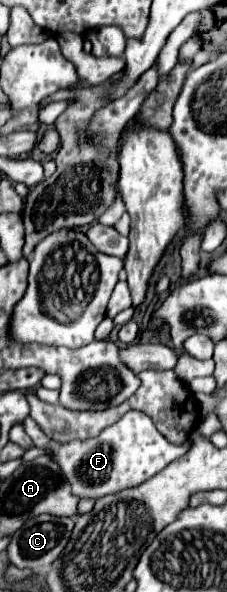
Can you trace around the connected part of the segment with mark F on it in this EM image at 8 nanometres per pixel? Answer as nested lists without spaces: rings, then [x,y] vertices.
[[[128,411],[114,425],[104,429],[98,437],[86,441],[76,439],[60,443],[56,439],[50,439],[30,417],[24,421],[24,429],[32,437],[36,447],[50,451],[50,459],[60,465],[64,479],[72,487],[72,495],[76,495],[78,499],[100,499],[104,495],[118,493],[134,485],[142,485],[190,449],[190,441],[184,441],[180,445],[170,443],[156,429],[152,419],[140,411]]]

